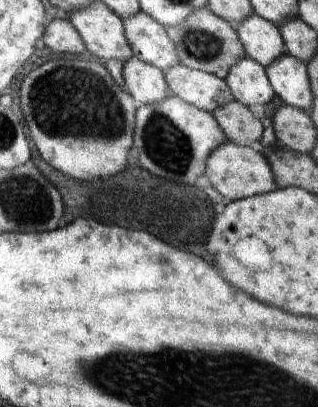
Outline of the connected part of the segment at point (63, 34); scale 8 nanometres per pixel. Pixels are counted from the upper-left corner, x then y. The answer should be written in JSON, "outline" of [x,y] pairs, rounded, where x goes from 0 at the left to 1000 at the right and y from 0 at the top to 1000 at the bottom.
{"outline":[[[176,47],[151,59],[142,103],[142,125],[160,123],[179,133],[248,138],[270,128],[270,108],[233,69],[220,49]]]}

